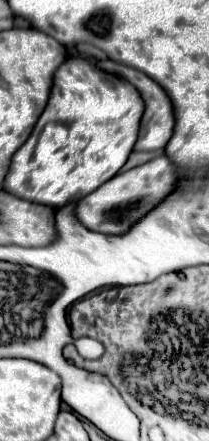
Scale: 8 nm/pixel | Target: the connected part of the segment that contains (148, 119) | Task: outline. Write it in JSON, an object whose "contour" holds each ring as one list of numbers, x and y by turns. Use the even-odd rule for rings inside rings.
{"contour":[[99,61,97,67,101,67,107,73,115,73,123,79,127,79,145,101,145,113,139,127,139,137,135,143,135,151,157,151,167,145,167,141,173,135,173,107,167,97,167,93,147,75,143,75,137,69,119,65,115,61]]}

